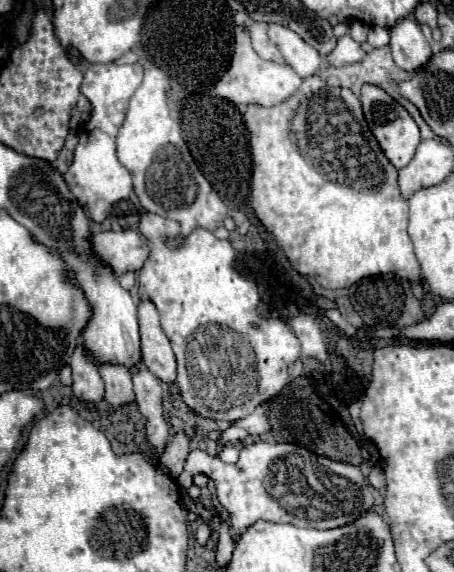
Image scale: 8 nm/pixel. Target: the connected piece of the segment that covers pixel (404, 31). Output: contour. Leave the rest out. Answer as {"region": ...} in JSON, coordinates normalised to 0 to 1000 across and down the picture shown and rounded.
{"region":[[[890,31],[859,52],[859,87],[872,115],[894,126],[925,122],[952,101],[947,77],[925,45],[903,31]]]}

